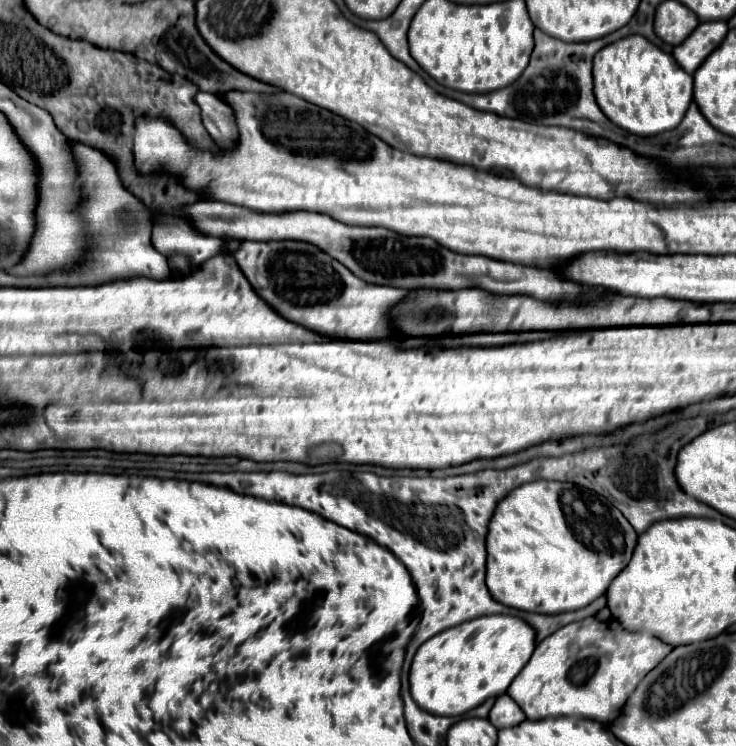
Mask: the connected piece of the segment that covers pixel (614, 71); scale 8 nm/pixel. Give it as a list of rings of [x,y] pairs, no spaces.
[[[629,35],[603,47],[593,57],[593,83],[601,111],[615,125],[645,137],[675,129],[693,99],[693,77],[643,35]]]

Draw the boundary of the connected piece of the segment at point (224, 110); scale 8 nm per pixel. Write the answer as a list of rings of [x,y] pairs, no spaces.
[[[197,93],[195,101],[199,105],[201,117],[203,117],[203,125],[207,129],[207,133],[211,135],[211,139],[223,147],[229,149],[229,145],[233,145],[235,135],[237,135],[237,127],[233,121],[233,113],[229,111],[229,107],[225,103],[221,103],[221,99],[217,99],[215,95],[209,93]]]

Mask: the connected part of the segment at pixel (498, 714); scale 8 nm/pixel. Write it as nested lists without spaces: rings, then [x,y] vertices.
[[[501,695],[497,697],[491,713],[489,713],[489,721],[497,727],[497,729],[505,729],[505,727],[515,727],[517,723],[521,723],[525,719],[525,713],[519,709],[519,705],[509,697],[509,695]]]

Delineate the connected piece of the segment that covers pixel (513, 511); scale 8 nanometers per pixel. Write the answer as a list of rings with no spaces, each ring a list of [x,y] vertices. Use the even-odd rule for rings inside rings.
[[[533,481],[513,489],[501,503],[489,523],[487,533],[487,573],[485,583],[497,603],[555,615],[563,611],[575,611],[587,607],[591,601],[601,597],[609,583],[625,569],[637,543],[637,533],[629,521],[613,509],[601,495],[577,487],[573,483],[559,481]]]

